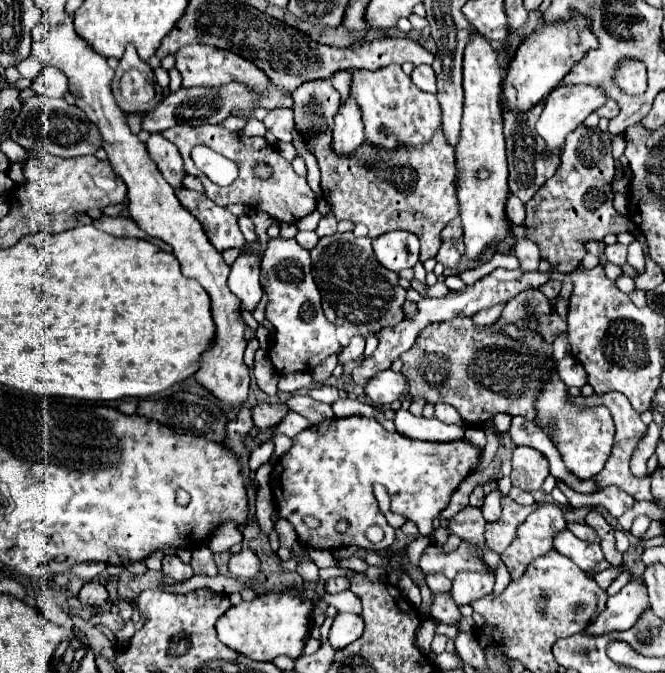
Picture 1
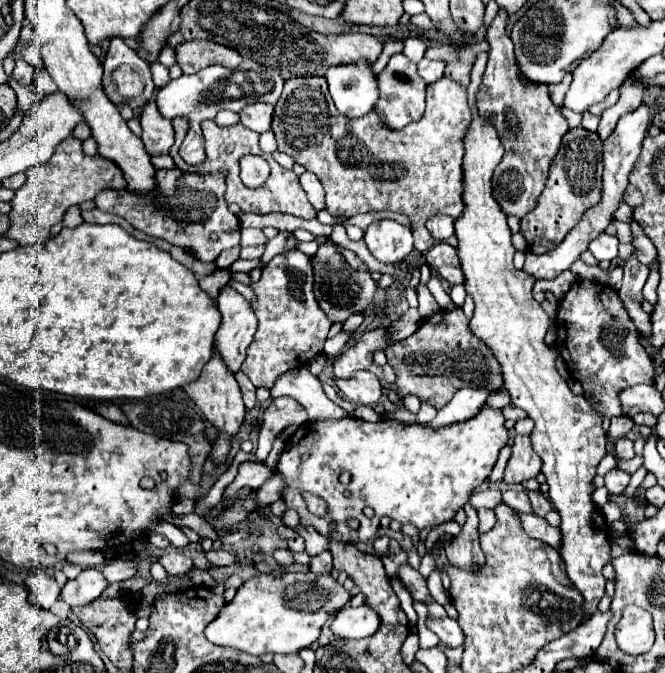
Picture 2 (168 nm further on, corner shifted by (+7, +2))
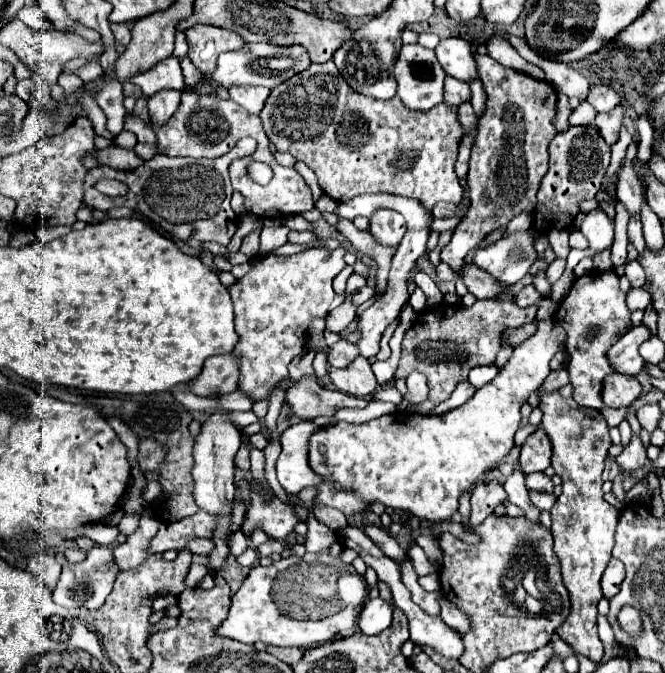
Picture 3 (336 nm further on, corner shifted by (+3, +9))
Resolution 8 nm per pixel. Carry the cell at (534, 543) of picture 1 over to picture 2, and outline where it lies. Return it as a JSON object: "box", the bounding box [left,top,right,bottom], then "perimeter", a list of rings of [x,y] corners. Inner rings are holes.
{"box":[528,492,552,518],"perimeter":[[[528,492],[528,498],[530,498],[530,502],[532,502],[532,512],[534,512],[536,516],[542,516],[542,518],[544,518],[544,516],[552,510],[548,498],[546,498],[542,492]]]}

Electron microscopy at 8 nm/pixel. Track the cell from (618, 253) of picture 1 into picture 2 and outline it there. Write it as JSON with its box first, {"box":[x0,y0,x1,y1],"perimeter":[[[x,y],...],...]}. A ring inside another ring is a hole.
{"box":[588,234,618,260],"perimeter":[[[600,234],[598,238],[594,238],[590,242],[588,248],[598,260],[614,260],[618,256],[618,238],[616,236],[608,236],[608,234]]]}

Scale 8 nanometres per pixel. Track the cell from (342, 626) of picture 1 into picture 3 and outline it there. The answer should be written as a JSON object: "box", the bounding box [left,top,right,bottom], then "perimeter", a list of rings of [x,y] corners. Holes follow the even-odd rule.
{"box":[218,553,394,649],"perimeter":[[[310,553],[304,557],[290,555],[268,567],[252,567],[242,587],[234,593],[228,619],[218,627],[218,635],[250,645],[262,641],[278,647],[310,649],[352,629],[356,619],[362,633],[376,635],[390,627],[394,607],[380,597],[370,599],[368,603],[366,599],[366,583],[352,565],[346,565],[340,559],[336,559],[334,565],[324,561],[324,557],[320,559]]]}

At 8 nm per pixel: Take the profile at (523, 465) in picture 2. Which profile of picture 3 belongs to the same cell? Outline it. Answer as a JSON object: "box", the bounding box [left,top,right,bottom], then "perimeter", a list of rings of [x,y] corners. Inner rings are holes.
{"box":[520,427,552,473],"perimeter":[[[538,427],[522,445],[520,451],[520,465],[524,473],[532,471],[544,471],[550,467],[552,457],[552,443],[542,427]]]}

